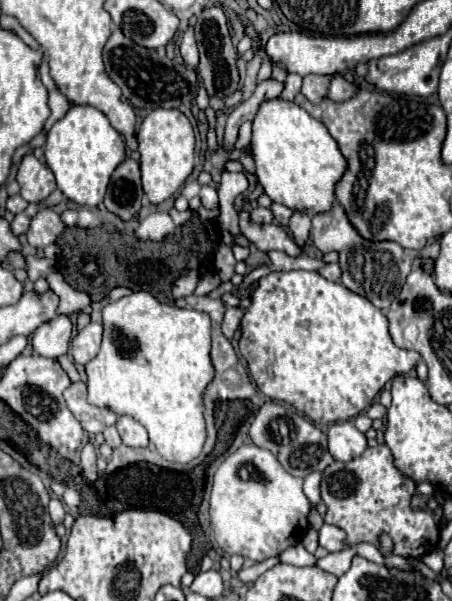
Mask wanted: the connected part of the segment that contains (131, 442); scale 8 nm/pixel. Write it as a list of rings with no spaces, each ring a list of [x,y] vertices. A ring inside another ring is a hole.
[[[120,416],[116,430],[126,446],[148,446],[148,432],[144,432],[144,426],[130,416]]]

